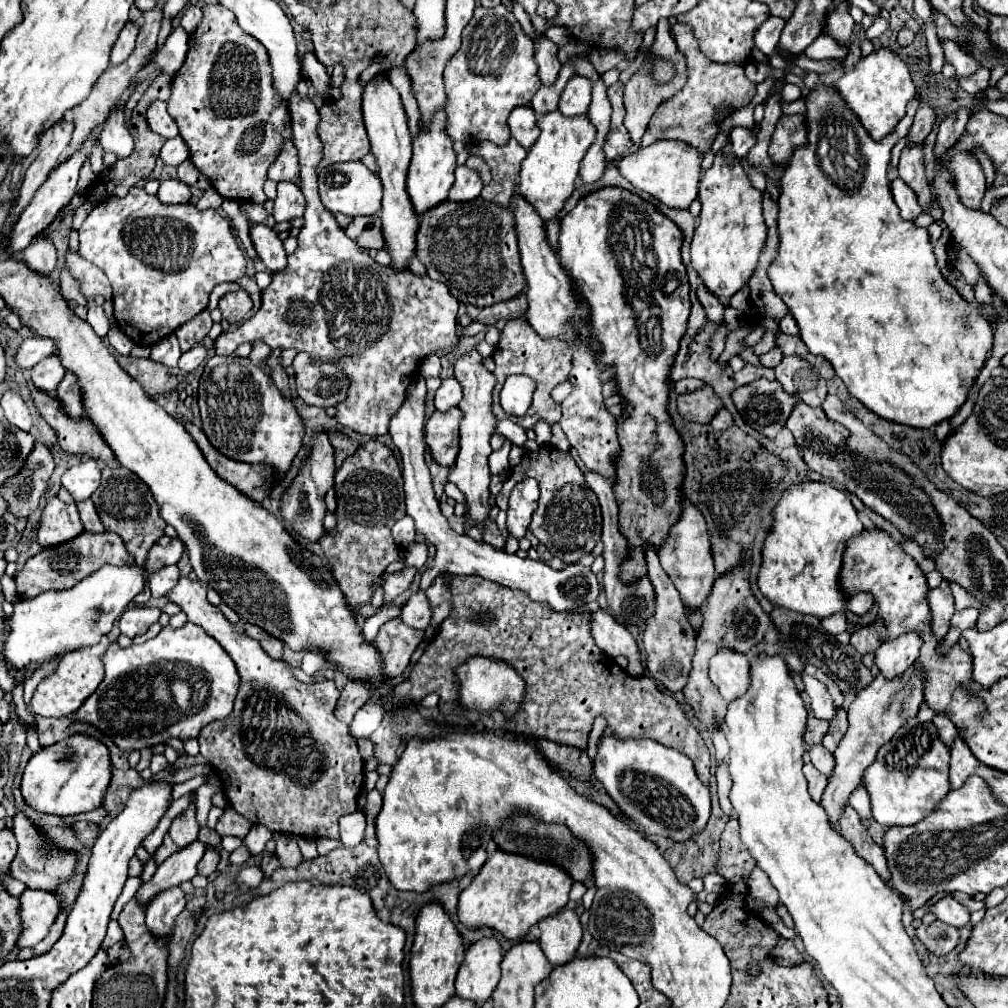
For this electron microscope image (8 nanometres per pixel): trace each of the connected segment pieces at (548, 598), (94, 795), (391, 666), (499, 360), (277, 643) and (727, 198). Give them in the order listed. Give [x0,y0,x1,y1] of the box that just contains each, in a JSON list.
[[390,377,600,611],[22,733,112,815],[374,617,424,679],[492,317,572,429],[244,623,282,659],[690,153,768,301]]

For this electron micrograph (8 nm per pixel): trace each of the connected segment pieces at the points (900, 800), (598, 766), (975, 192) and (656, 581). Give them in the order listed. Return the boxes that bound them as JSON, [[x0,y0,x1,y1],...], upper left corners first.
[[864,717,950,827],[594,737,710,843],[950,155,986,209],[644,543,696,691]]

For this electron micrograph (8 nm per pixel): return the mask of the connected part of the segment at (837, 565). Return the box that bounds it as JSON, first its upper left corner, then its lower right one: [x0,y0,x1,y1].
[758,483,862,619]

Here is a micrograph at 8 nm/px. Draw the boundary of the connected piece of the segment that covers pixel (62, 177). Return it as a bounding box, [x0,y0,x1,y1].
[8,125,102,253]

